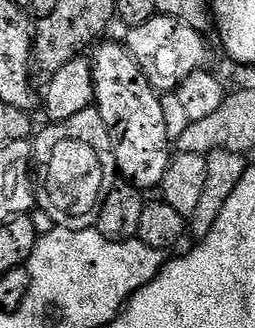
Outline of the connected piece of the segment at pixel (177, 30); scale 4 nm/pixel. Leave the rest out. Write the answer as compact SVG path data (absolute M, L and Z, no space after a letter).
M155 16L147 24L128 27L124 45L129 54L137 61L147 80L158 92L173 92L196 70L206 69L209 62L209 46L205 43L206 35L183 24L174 18Z

